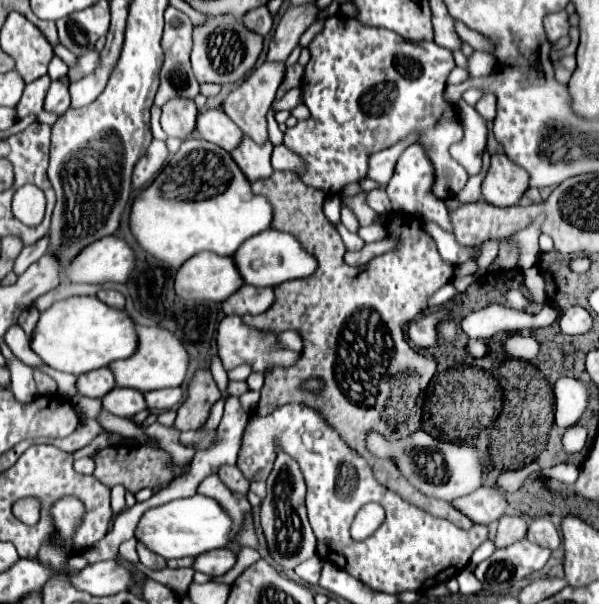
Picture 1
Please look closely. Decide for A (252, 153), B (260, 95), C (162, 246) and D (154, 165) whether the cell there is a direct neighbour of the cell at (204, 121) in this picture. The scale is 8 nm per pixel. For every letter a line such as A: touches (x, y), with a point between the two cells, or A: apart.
A: touches (239, 142)
B: touches (231, 119)
C: touches (215, 144)
D: apart

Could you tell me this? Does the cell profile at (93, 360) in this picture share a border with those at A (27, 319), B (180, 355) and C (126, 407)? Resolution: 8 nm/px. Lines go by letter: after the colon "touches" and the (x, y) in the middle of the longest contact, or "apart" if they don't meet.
A: touches (35, 325)
B: touches (135, 351)
C: apart

